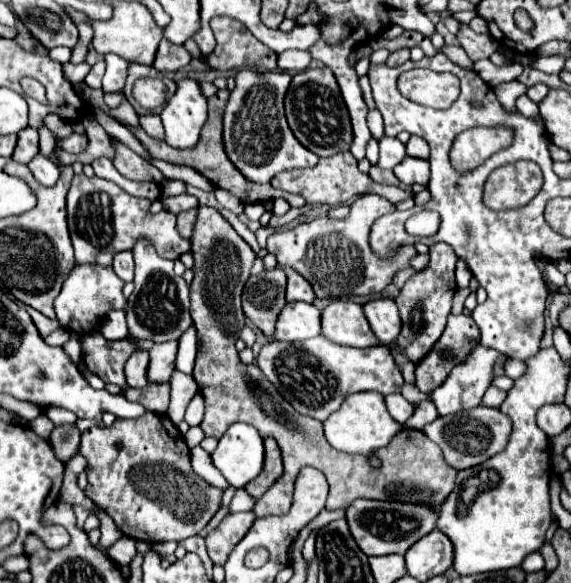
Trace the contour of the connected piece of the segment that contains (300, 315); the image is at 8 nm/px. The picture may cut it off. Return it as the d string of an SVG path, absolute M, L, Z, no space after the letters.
M287 303L275 323L275 339L279 341L305 341L319 335L321 311L309 303Z

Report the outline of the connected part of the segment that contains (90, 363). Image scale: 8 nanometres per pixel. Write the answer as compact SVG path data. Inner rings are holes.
M97 331L97 333L85 335L81 359L105 383L115 383L115 385L123 387L125 385L123 365L133 351L135 351L135 345L131 341L127 341L127 339L107 341Z

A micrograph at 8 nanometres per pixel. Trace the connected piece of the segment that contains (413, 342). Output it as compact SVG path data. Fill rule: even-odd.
M447 243L431 245L429 257L431 257L429 267L415 273L405 283L399 297L395 299L395 303L399 307L401 321L403 321L401 333L399 333L395 343L399 345L399 349L403 349L403 353L407 353L407 359L413 365L417 365L429 353L429 349L435 345L435 341L441 337L441 333L445 329L447 315L451 311L451 297L457 289L457 285L455 285L455 263L459 257L451 249L451 245L447 245Z

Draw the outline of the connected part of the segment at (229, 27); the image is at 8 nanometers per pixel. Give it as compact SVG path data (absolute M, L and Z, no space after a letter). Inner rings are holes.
M213 17L211 29L217 39L215 51L205 59L211 69L277 69L277 55L271 53L271 49L267 49L261 41L255 41L249 29L245 29L245 25L241 25L239 21L229 17Z

